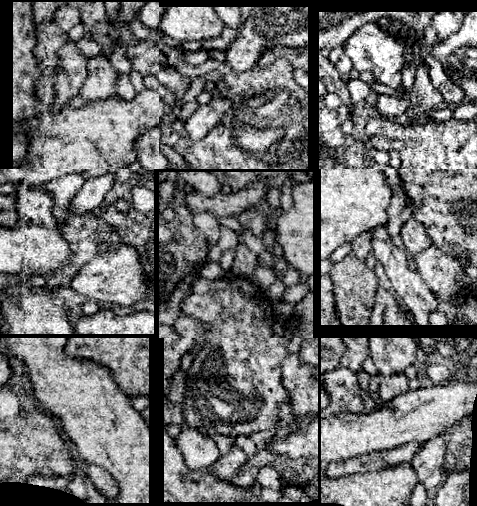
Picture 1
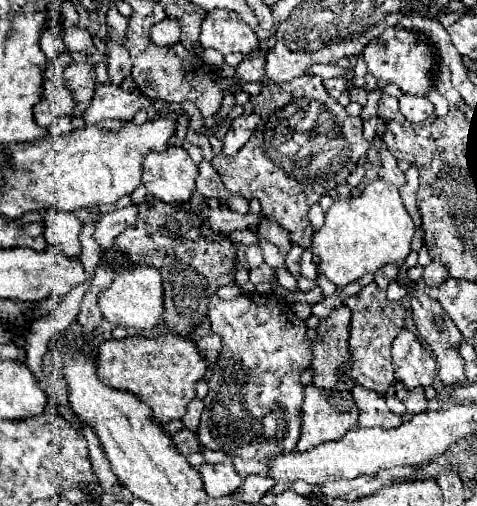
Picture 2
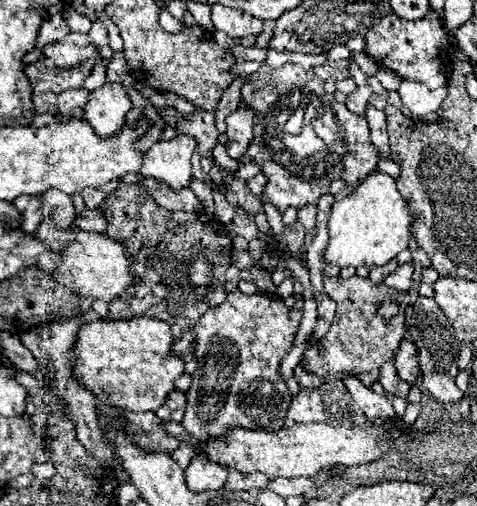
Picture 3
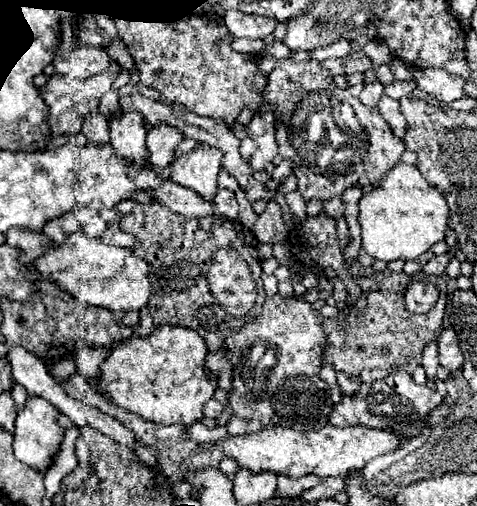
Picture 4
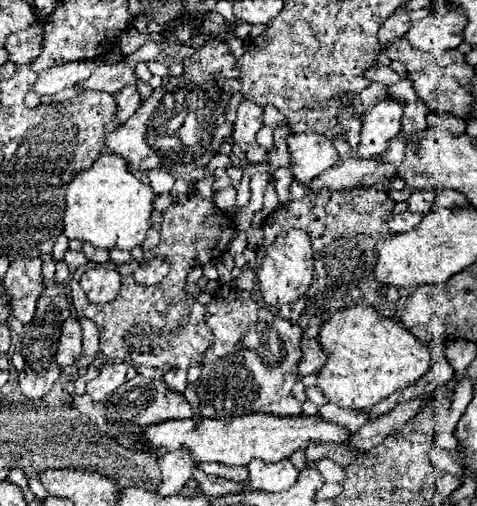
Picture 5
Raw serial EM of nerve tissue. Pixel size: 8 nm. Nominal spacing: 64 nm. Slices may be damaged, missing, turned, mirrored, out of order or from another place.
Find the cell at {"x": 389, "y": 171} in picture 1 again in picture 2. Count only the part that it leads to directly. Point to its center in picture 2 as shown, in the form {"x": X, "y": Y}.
{"x": 389, "y": 167}

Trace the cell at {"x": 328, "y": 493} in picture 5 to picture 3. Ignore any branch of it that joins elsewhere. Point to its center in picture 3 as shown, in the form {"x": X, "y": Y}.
{"x": 127, "y": 495}

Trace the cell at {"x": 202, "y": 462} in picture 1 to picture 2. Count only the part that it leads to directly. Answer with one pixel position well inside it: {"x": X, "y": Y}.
{"x": 220, "y": 479}

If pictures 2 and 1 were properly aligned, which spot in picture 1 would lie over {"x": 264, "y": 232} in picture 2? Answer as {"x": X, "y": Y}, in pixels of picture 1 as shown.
{"x": 235, "y": 215}

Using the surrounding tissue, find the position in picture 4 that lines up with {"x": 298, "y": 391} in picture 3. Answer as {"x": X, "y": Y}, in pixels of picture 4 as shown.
{"x": 340, "y": 389}

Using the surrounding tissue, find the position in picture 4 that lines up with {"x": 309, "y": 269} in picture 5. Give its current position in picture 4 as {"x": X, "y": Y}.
{"x": 209, "y": 286}

